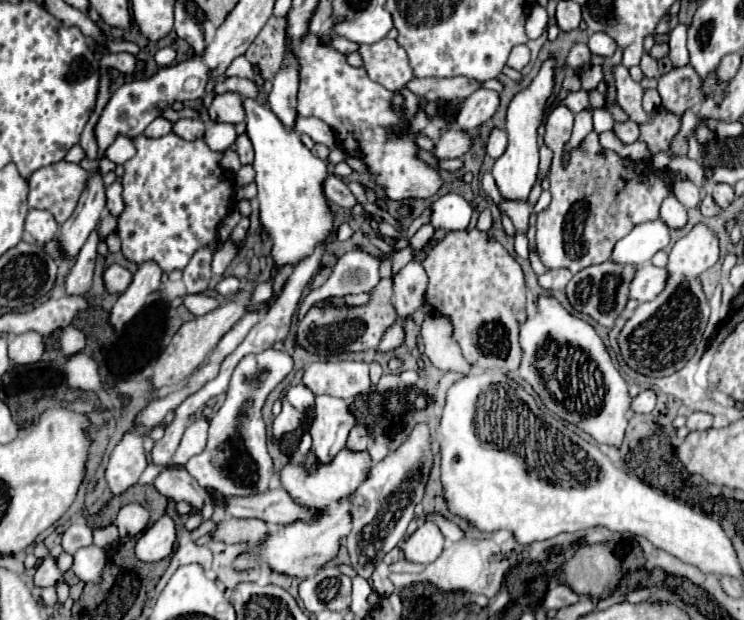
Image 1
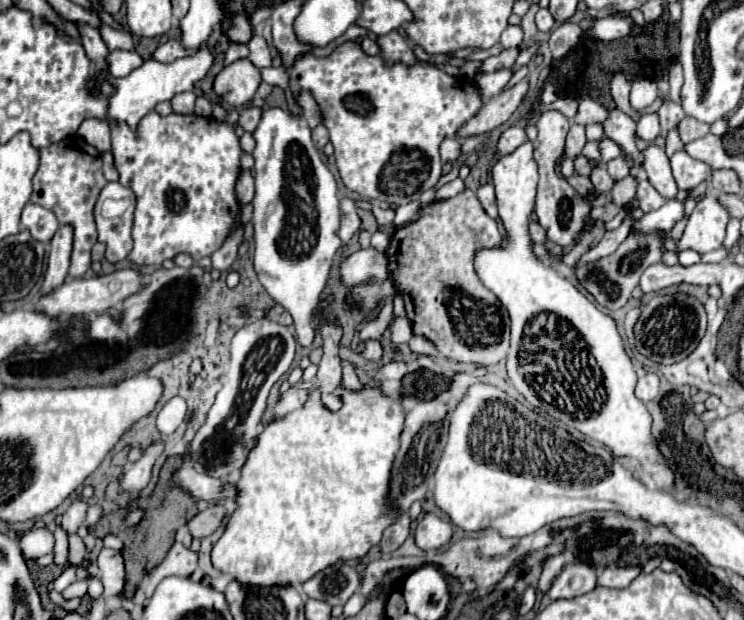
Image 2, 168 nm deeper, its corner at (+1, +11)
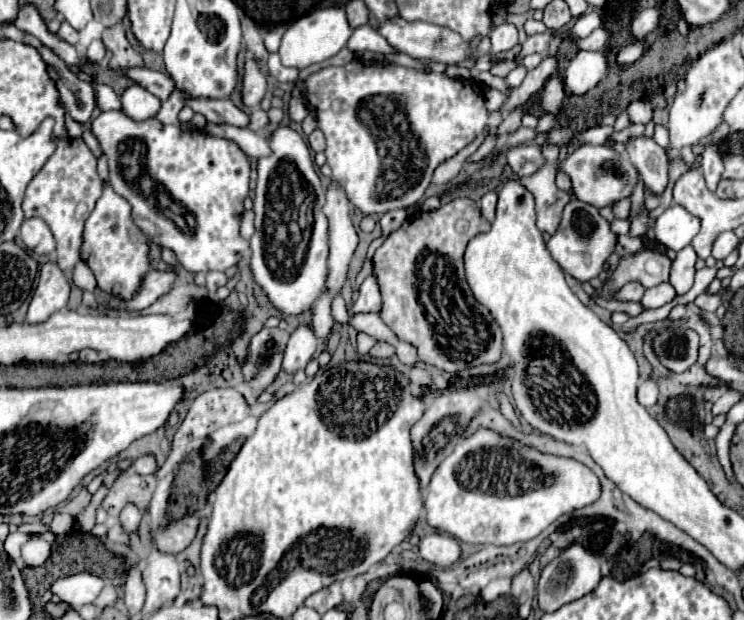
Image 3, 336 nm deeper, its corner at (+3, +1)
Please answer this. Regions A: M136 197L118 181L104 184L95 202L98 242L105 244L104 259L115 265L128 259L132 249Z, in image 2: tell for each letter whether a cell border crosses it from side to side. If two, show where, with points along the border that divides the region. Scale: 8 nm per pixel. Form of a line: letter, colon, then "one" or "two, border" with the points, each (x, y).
A: one

